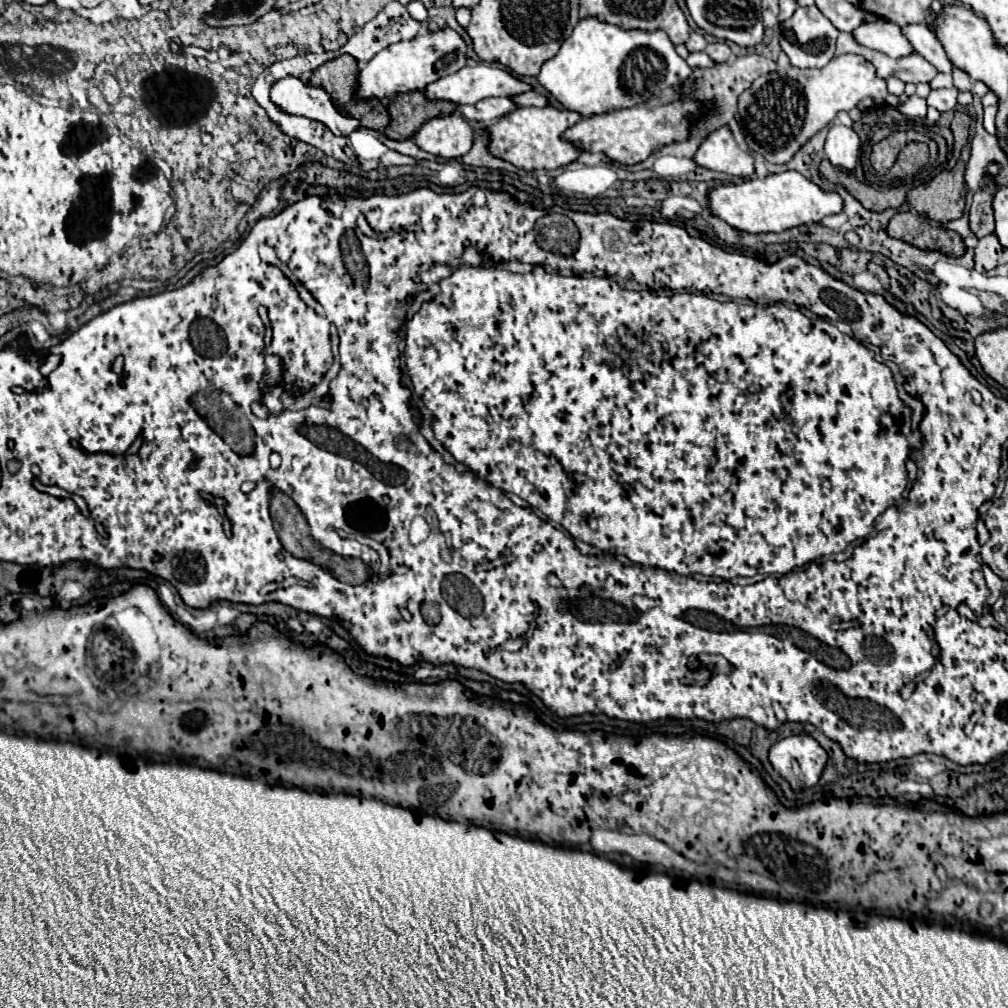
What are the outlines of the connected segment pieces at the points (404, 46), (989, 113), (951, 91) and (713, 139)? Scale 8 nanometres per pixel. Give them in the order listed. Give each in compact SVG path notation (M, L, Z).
M449 26L439 28L435 32L427 32L423 36L415 36L413 40L405 40L399 44L387 46L383 52L373 56L367 66L359 72L359 96L361 98L389 98L397 92L423 90L427 84L445 78L467 64L467 44L465 40Z
M997 106L984 107L983 124L985 124L985 130L995 135L997 128L995 128L995 114L997 114Z
M939 88L939 90L931 90L929 98L927 98L927 104L937 108L939 112L947 112L947 110L953 110L955 104L957 104L957 88Z
M727 128L713 132L697 150L695 162L715 172L731 176L751 176L755 172L755 158L741 150Z

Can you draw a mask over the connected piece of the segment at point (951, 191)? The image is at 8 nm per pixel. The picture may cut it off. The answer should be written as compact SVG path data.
M969 145L961 150L961 158L953 170L943 170L931 182L913 188L907 194L909 204L921 214L929 216L937 224L947 224L965 212L965 166L969 162Z

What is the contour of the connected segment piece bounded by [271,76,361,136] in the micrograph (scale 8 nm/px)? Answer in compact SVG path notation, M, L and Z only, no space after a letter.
M285 76L271 88L271 100L279 104L285 112L307 116L311 120L319 120L335 132L335 136L347 136L361 126L357 118L341 114L331 96L321 86L313 86L297 76Z

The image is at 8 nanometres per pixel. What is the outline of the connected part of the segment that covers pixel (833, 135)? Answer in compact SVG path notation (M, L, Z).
M833 124L829 128L827 140L825 140L825 156L829 162L843 170L853 170L859 160L861 140L857 132L843 124Z

